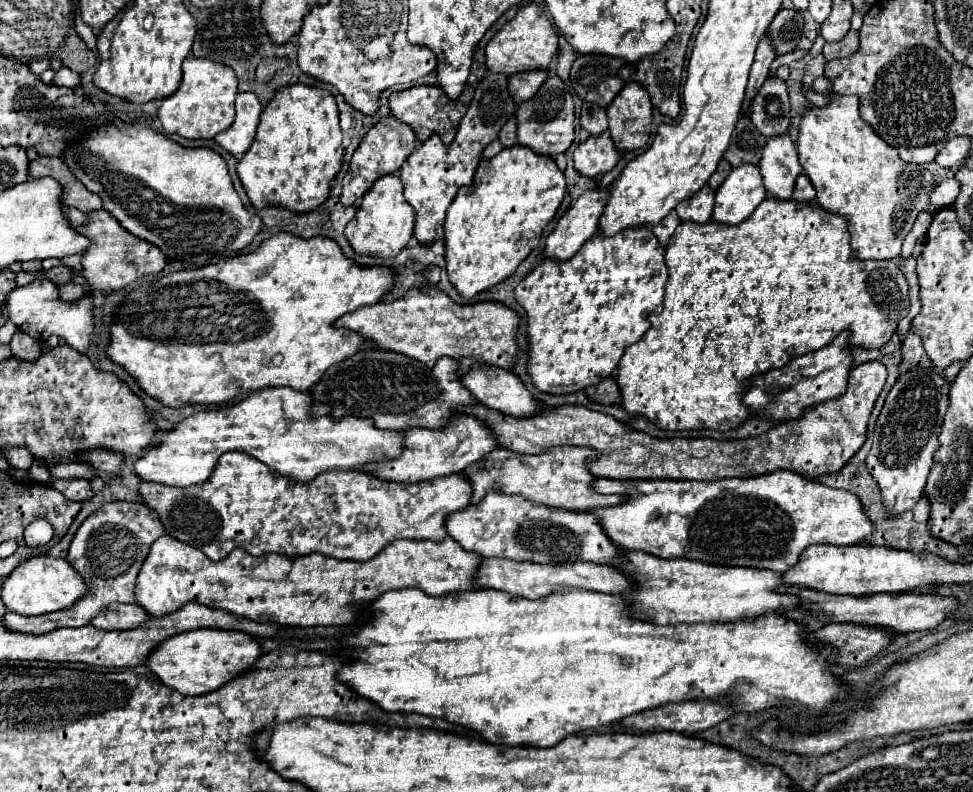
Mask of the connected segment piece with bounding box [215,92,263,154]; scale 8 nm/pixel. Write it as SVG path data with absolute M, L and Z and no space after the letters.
M239 92L235 108L237 108L235 122L227 130L219 132L215 140L231 154L245 154L253 142L263 106L253 92Z

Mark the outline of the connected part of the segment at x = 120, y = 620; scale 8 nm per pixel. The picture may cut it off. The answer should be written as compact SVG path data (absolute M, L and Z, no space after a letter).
M113 604L93 618L91 626L99 630L131 630L149 620L149 614L139 604Z

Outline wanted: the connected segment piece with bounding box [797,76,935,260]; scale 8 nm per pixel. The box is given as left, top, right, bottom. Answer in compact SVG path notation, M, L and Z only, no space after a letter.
M819 76L811 90L825 96L827 106L807 102L799 122L797 152L803 172L817 190L817 202L849 220L851 248L861 260L891 260L901 254L901 244L921 210L935 212L929 202L933 176L921 164L903 162L859 114L857 96L839 96L831 90L831 80Z

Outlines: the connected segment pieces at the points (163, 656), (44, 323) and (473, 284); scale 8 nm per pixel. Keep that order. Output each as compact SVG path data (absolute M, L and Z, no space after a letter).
M191 630L189 634L177 634L177 638L169 638L149 662L149 670L153 670L161 682L185 696L201 696L225 686L233 678L251 670L259 660L259 642L245 634L233 630Z
M39 278L27 286L17 286L7 296L7 310L9 310L9 320L35 340L47 340L49 336L55 334L59 338L65 338L65 342L77 352L87 352L87 348L91 346L91 336L95 330L91 294L75 302L63 302L59 298L57 286L47 278Z
M527 146L503 148L497 156L481 160L475 172L475 182L471 186L461 186L455 200L451 202L445 218L445 262L451 284L465 298L489 290L509 278L517 266L537 248L545 226L553 220L563 196L567 192L567 182L563 170L549 156L537 156Z

